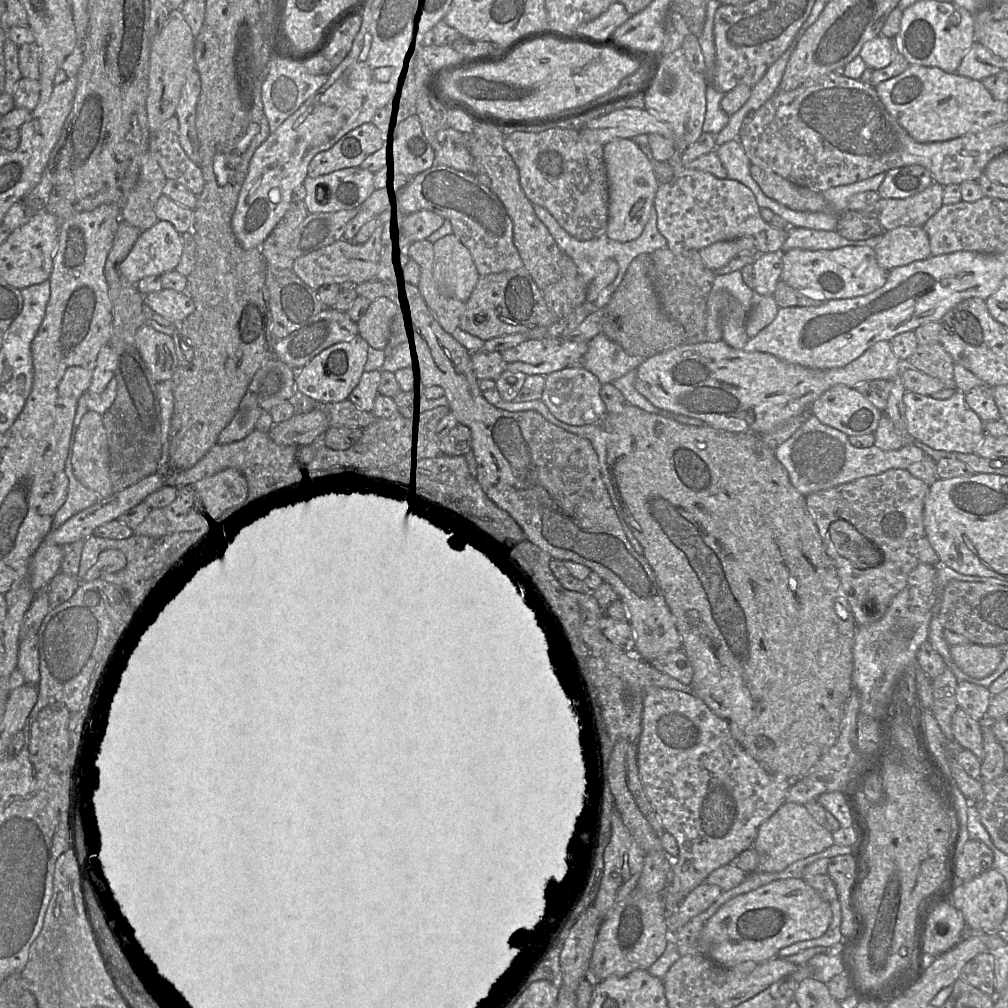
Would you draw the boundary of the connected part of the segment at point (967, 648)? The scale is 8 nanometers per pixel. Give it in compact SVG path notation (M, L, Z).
M965 644L950 646L955 664L972 678L985 678L992 674L1001 663L1004 652L996 646Z

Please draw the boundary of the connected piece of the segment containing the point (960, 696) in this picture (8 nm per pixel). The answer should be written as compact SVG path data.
M960 681L956 688L956 701L959 708L975 720L982 720L991 700L988 688L967 681Z

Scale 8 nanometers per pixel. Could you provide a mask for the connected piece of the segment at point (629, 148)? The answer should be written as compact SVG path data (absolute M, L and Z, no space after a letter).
M616 139L603 146L608 182L608 226L606 235L618 242L637 239L643 232L659 189L652 165L632 139Z

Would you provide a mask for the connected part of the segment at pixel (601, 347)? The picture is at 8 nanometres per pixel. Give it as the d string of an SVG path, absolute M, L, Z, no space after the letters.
M600 332L589 342L587 352L580 361L581 367L595 375L603 385L637 369L644 359L627 355L618 344Z

